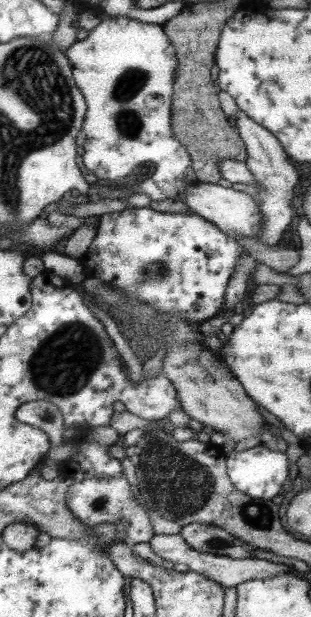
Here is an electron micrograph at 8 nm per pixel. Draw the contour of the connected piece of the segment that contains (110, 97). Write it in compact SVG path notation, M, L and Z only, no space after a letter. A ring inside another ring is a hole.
M125 16L103 17L102 22L89 31L84 40L74 41L64 53L74 68L75 83L87 101L83 126L86 139L82 145L85 170L98 179L124 184L138 166L154 164L155 176L142 178L135 186L134 193L146 194L151 201L164 201L167 198L184 201L189 184L196 184L199 180L187 147L175 136L171 127L179 59L163 25L146 24Z

